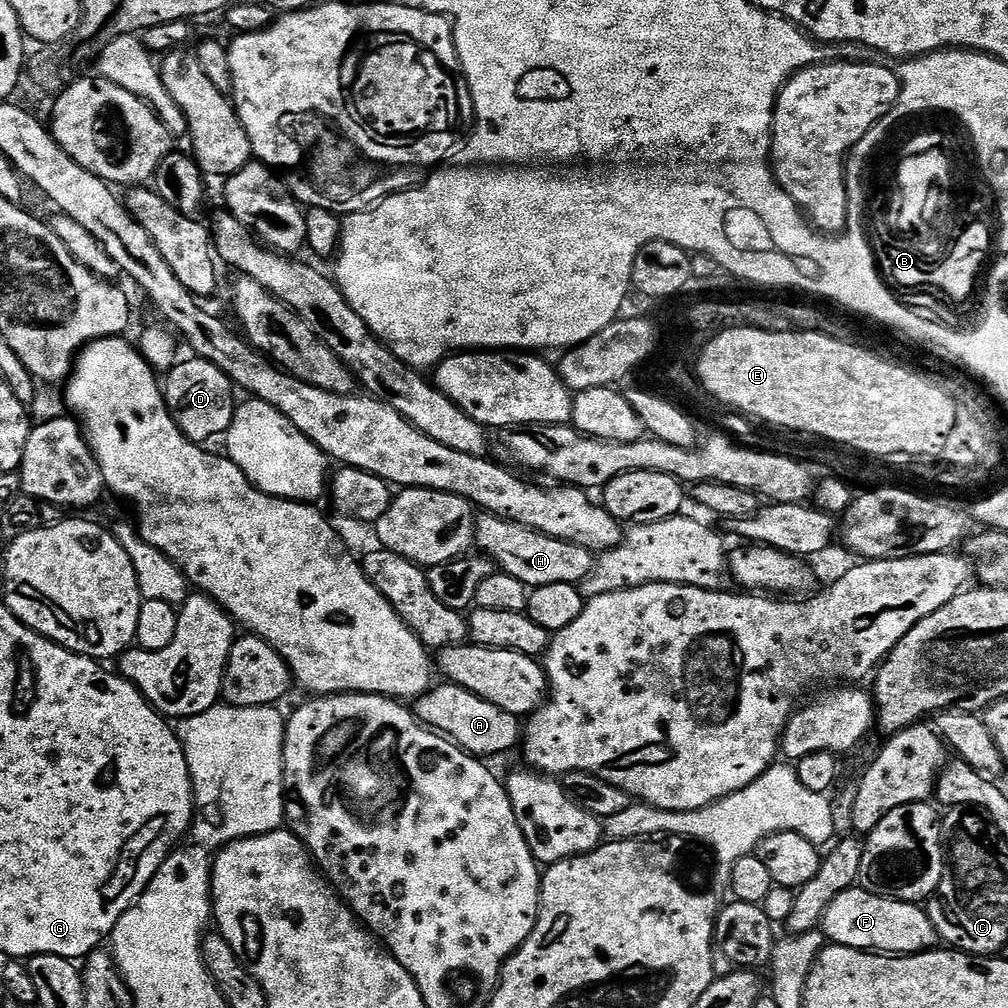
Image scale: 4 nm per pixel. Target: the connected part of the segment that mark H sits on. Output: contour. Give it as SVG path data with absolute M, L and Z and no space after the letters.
M485 512L476 516L474 546L501 571L518 578L528 588L554 583L573 583L577 578L589 577L593 573L596 563L593 551L581 544L544 536L524 524L504 520L492 513Z

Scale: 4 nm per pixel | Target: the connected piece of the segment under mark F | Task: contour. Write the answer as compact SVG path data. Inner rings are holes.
M853 886L838 894L838 898L834 898L830 906L826 906L822 931L833 944L877 954L927 952L935 949L938 944L934 922L930 922L927 911L920 904L870 894L859 886Z

